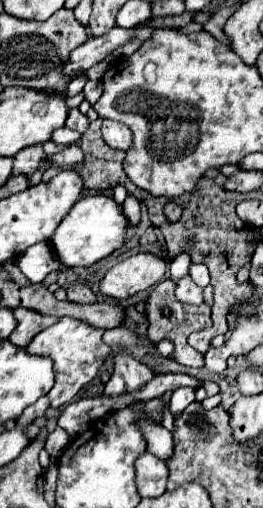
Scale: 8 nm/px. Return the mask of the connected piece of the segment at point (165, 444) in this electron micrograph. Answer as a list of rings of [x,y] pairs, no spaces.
[[[144,417],[138,421],[140,429],[146,435],[148,441],[148,451],[158,457],[160,461],[168,461],[174,453],[174,441],[172,441],[172,433],[164,427],[164,425],[156,425],[154,421],[144,421]]]

